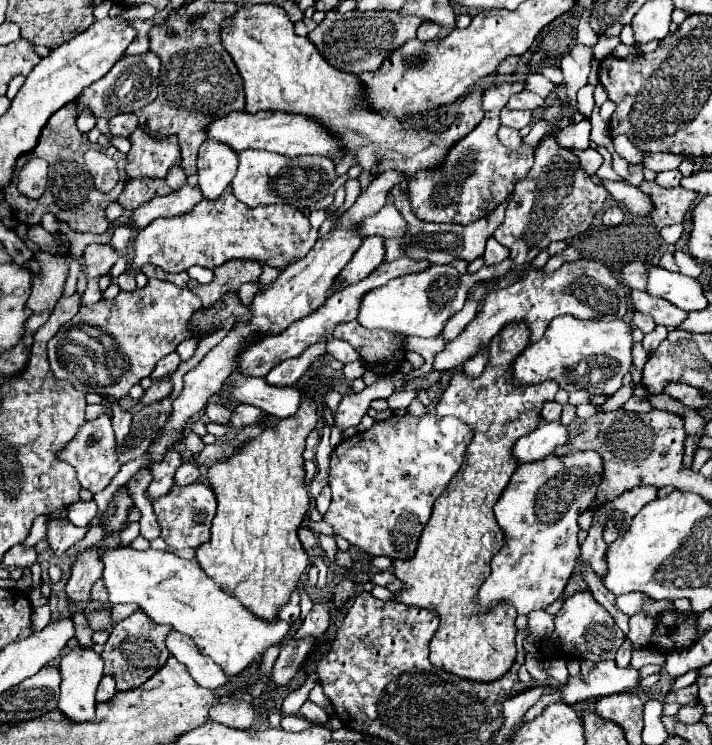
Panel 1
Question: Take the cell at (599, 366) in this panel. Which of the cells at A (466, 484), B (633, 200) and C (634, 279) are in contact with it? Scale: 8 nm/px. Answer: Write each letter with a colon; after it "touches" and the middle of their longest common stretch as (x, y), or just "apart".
A: touches (533, 383)
B: apart
C: apart

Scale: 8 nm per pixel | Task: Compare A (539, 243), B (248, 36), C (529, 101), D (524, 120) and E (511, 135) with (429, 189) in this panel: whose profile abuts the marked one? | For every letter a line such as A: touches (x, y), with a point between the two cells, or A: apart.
A: touches (526, 176)
B: touches (457, 141)
C: touches (513, 95)
D: touches (499, 115)
E: touches (503, 143)

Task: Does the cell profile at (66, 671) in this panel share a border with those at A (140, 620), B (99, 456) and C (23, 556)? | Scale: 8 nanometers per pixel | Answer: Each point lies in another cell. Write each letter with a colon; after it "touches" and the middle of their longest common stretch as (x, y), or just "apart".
A: touches (103, 664)
B: apart
C: apart

